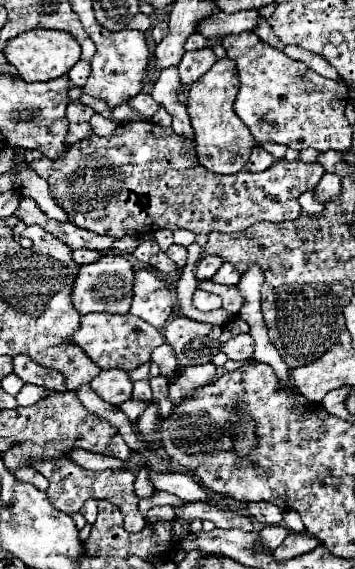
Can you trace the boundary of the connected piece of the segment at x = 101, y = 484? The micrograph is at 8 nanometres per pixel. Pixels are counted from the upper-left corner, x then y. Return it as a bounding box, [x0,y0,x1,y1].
[32,457,144,533]

